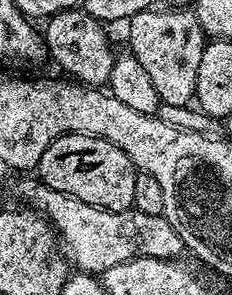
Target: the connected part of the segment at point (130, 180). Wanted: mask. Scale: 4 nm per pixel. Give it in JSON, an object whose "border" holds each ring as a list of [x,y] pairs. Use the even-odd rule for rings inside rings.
{"border":[[[67,133],[58,137],[41,155],[37,166],[37,177],[53,187],[53,191],[61,191],[65,195],[73,195],[73,199],[81,199],[81,203],[89,203],[93,207],[101,207],[105,211],[125,211],[134,203],[134,179],[137,174],[135,165],[121,151],[121,147],[113,147],[100,137],[90,137],[80,133]]]}

